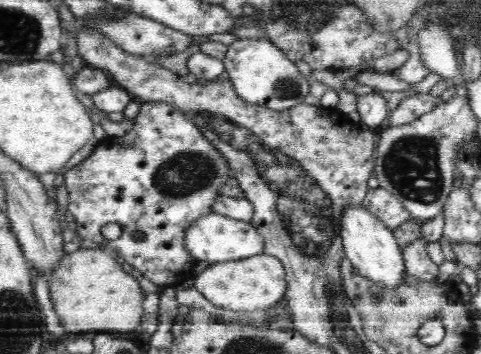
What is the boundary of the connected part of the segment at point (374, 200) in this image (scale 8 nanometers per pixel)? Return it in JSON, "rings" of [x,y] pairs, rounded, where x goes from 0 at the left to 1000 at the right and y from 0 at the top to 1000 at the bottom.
{"rings":[[[798,531],[769,534],[755,571],[755,585],[778,605],[811,650],[823,650],[836,630],[859,621],[852,599],[840,590],[836,571]]]}

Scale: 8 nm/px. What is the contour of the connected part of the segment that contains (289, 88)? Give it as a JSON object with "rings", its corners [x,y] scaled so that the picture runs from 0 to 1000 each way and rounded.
{"rings":[[[491,110],[474,127],[464,184],[489,263],[520,294],[593,314],[632,291],[644,254],[644,232],[624,209],[615,178],[557,110]]]}

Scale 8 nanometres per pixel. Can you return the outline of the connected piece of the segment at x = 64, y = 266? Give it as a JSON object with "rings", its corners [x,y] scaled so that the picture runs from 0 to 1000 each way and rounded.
{"rings":[[[170,706],[137,715],[125,746],[98,780],[102,839],[125,915],[152,941],[179,932],[249,932],[266,938],[291,921],[297,850],[295,814],[274,774],[262,774],[237,729],[212,706]]]}

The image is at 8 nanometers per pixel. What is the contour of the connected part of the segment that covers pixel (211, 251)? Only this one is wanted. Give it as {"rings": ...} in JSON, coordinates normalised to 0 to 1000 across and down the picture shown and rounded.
{"rings":[[[441,602],[410,616],[399,638],[387,647],[383,698],[412,737],[435,743],[470,743],[484,734],[518,732],[549,715],[551,681],[520,624],[491,621],[474,610]]]}

